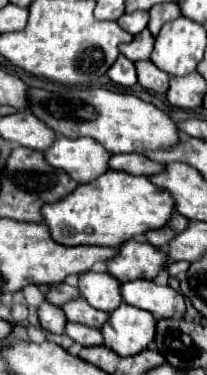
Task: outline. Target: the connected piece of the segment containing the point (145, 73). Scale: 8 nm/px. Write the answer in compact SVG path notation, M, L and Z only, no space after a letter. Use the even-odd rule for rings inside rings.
M138 61L136 71L138 71L138 83L144 89L150 89L150 91L156 91L156 93L166 93L168 91L170 75L160 71L152 61Z

